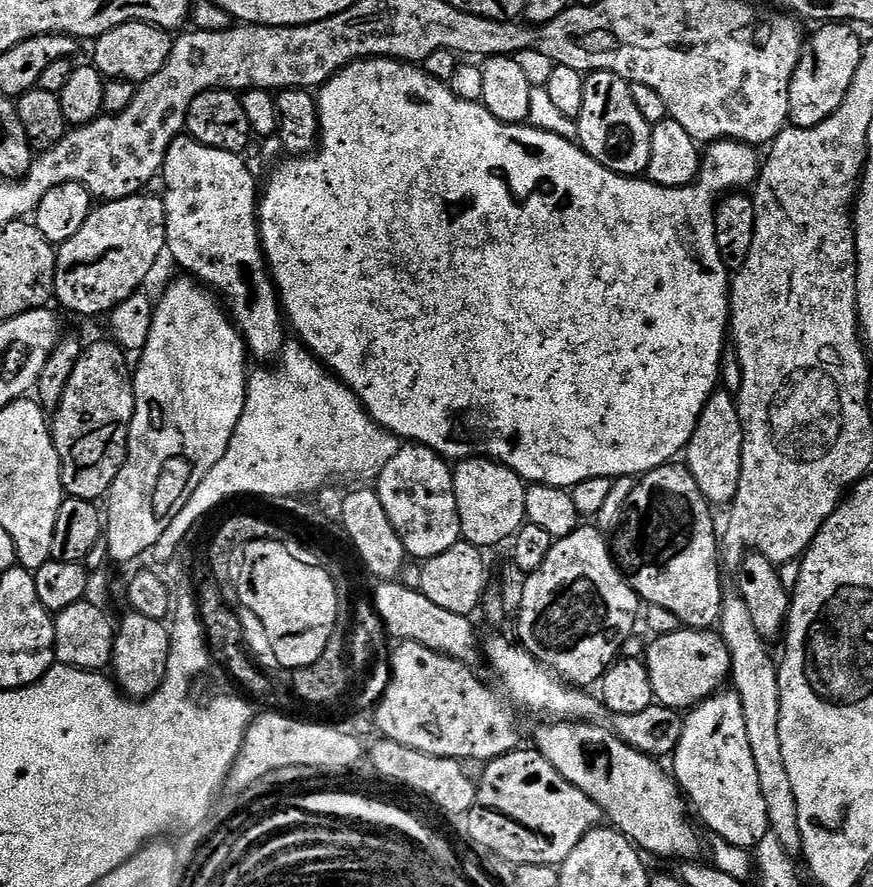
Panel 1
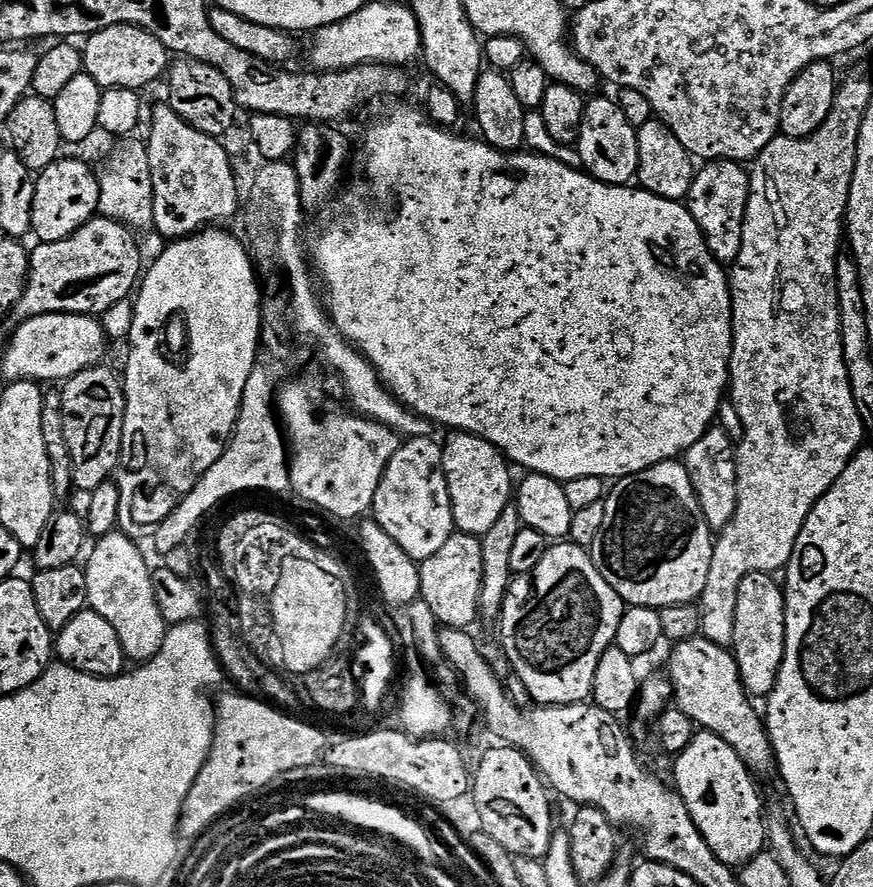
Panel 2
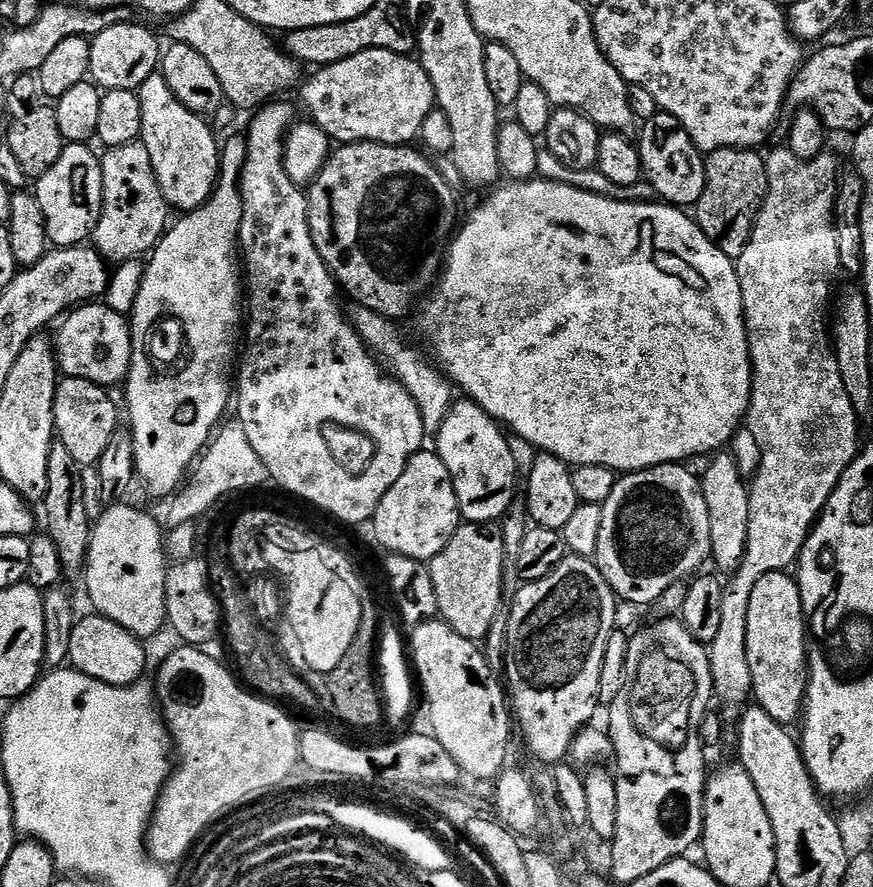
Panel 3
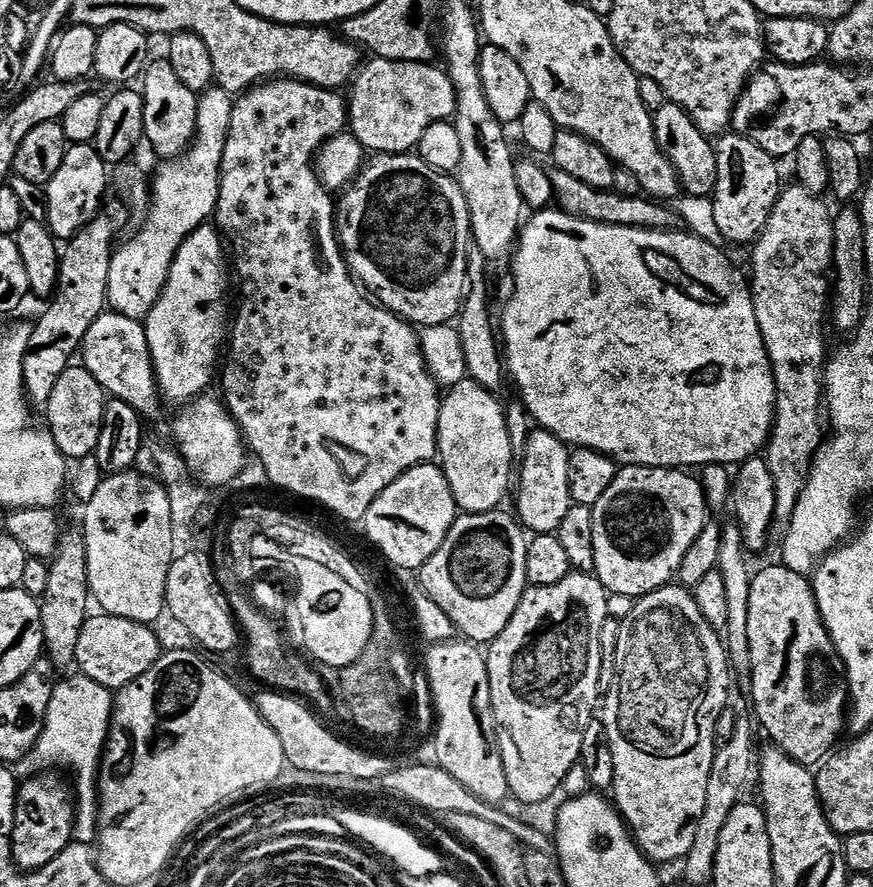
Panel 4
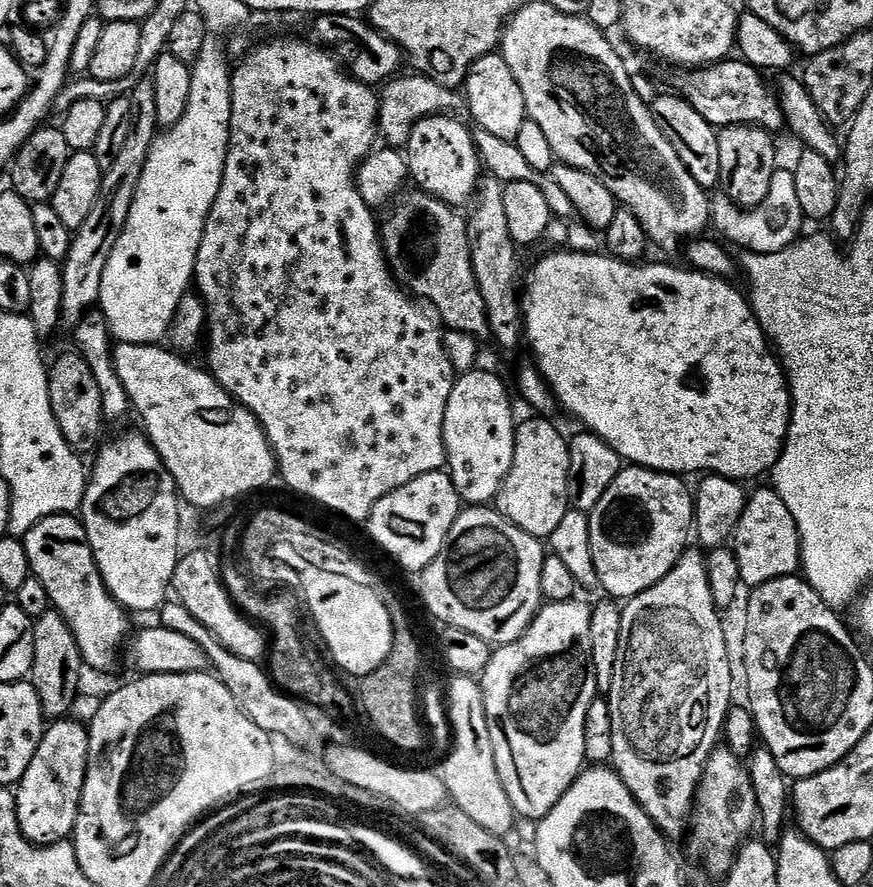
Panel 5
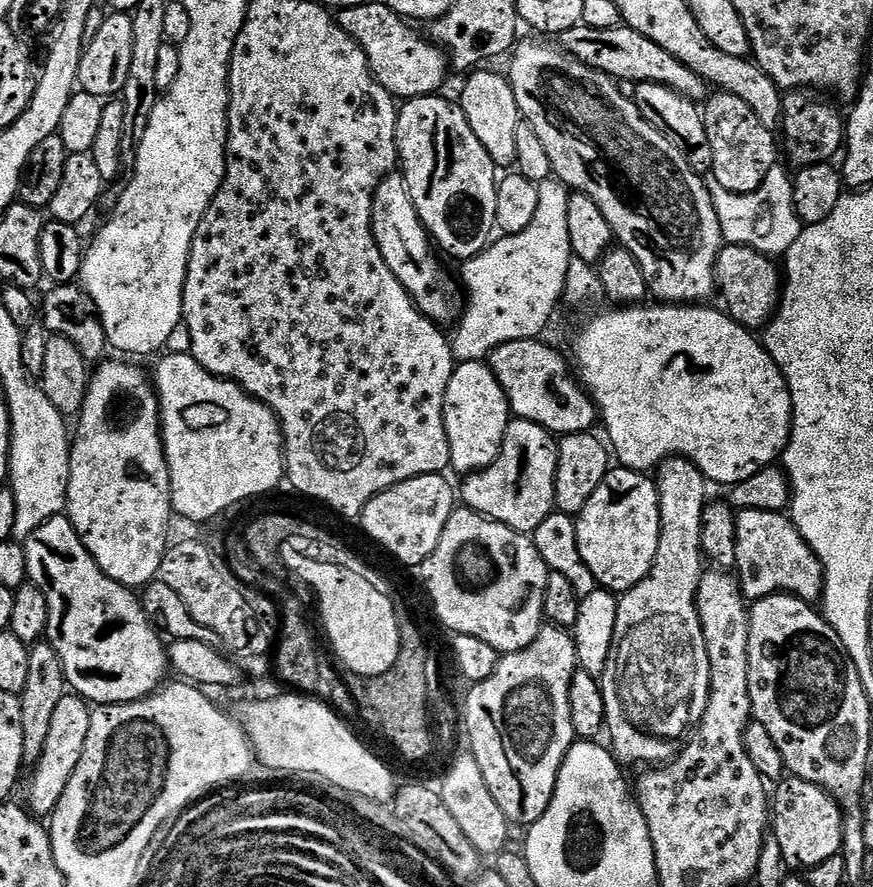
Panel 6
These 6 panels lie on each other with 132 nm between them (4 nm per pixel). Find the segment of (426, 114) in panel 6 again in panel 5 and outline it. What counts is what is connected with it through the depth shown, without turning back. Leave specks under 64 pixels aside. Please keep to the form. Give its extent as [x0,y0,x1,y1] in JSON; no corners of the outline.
[406,115,482,206]

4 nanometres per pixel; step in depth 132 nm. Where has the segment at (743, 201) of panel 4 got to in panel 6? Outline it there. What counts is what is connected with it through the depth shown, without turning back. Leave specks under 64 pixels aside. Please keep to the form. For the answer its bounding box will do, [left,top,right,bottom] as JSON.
[704,94,778,193]

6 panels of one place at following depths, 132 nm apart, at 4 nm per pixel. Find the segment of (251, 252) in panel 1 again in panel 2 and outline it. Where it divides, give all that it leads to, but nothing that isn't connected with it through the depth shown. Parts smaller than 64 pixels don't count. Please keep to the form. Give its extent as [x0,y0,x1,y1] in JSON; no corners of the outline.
[146,114,240,242]

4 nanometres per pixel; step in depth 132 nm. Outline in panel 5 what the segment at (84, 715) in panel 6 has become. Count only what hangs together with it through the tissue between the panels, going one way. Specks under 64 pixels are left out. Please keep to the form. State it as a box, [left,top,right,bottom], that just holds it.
[15,718,88,844]

